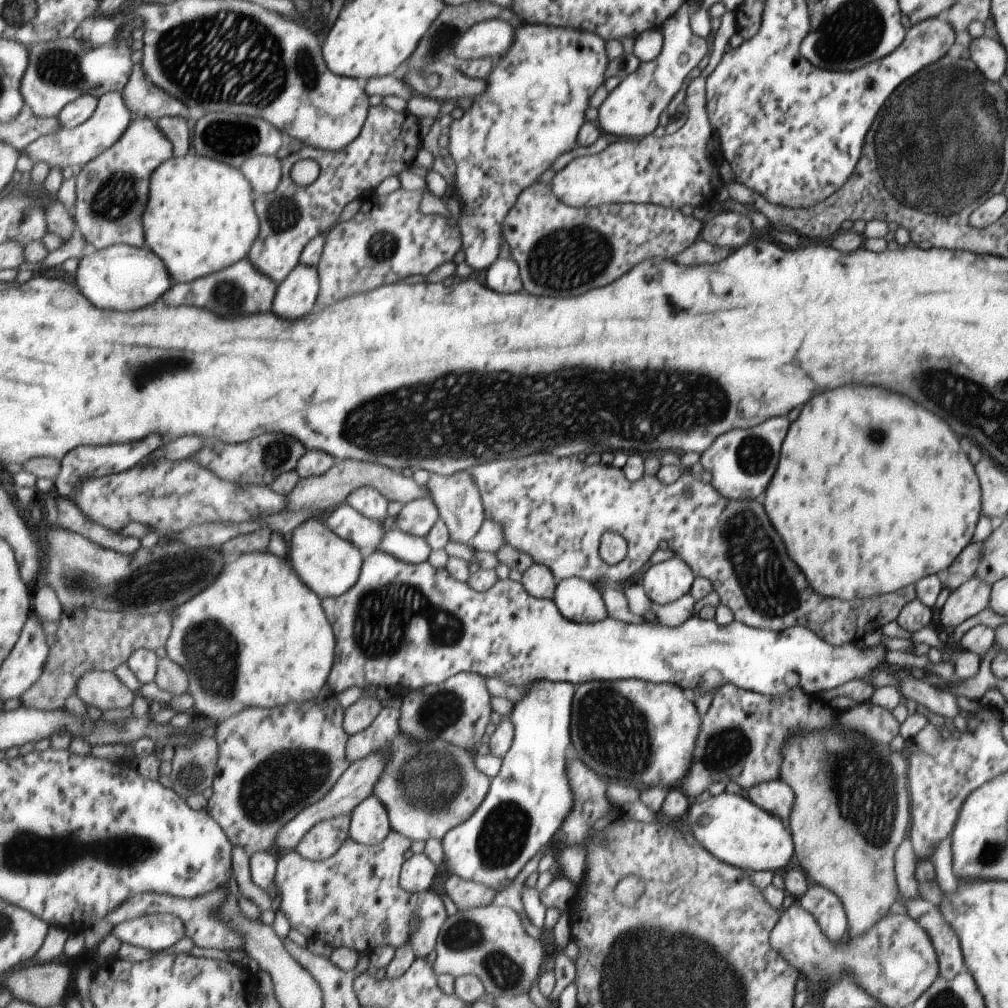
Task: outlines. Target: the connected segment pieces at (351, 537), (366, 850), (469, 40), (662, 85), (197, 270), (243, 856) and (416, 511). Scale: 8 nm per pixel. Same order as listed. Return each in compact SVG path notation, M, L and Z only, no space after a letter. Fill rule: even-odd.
M345 502L339 505L327 518L329 530L336 532L341 538L354 542L355 546L365 552L372 551L383 538L385 529L382 520L373 520L359 514L353 506Z
M390 830L383 841L371 846L347 838L335 856L323 861L303 858L296 850L290 851L279 859L275 876L275 883L279 886L281 896L279 910L285 913L289 924L295 927L297 932L310 940L323 940L332 948L346 946L370 955L371 951L378 949L379 946L391 946L393 950L397 950L401 946L411 944L415 954L413 958L425 958L435 948L447 915L441 898L431 890L409 894L399 886L398 876L404 861L403 854L409 846L410 840ZM413 918L417 918L420 923L411 934L409 924Z
M484 20L470 26L451 46L459 60L503 56L513 42L511 24L501 20Z
M681 4L675 14L669 16L661 26L662 46L657 58L640 62L635 72L622 78L601 102L597 109L597 124L603 132L621 138L641 138L657 128L657 118L669 104L669 100L681 88L687 72L699 64L709 52L704 38L695 36L689 26L688 4Z
M194 151L187 153L187 156L174 156L163 162L151 176L149 202L143 214L146 246L166 262L174 283L193 282L218 273L250 256L251 248L262 230L255 200L253 186L241 169Z
M234 847L234 864L231 868L239 894L247 897L253 904L256 903L260 910L270 908L271 900L266 896L265 891L253 882L250 856L245 848Z
M417 498L402 505L392 528L413 536L425 537L438 519L438 509L431 498Z

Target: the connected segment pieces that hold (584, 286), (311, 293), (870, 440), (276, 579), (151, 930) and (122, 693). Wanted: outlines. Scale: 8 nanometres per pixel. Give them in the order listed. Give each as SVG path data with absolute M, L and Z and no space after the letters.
M537 182L527 186L523 194L519 194L519 202L515 202L515 210L503 218L503 238L507 242L508 255L517 264L523 288L535 296L579 296L587 290L605 286L627 273L635 265L651 258L675 258L683 250L693 245L701 224L695 216L683 216L677 210L663 208L651 203L613 203L595 207L567 206L549 190L549 184Z
M301 261L287 280L278 285L272 310L285 320L301 320L313 310L321 289L318 266L307 266Z
M843 386L829 390L827 394L819 394L819 398L811 398L807 406L801 408L795 422L791 422L791 434L787 434L787 442L783 442L783 458L779 458L779 474L771 478L771 486L767 486L767 494L763 494L763 506L767 506L767 514L771 514L771 522L775 522L775 530L783 534L783 542L787 542L787 554L803 566L803 574L811 578L810 586L825 598L837 600L866 600L885 593L893 593L903 586L913 585L919 578L931 575L942 575L947 566L957 560L958 555L969 544L975 524L982 512L982 496L977 476L967 456L959 452L959 442L949 426L927 412L921 406L915 406L909 398L903 398L893 392L877 390L871 386Z
M249 552L227 560L223 572L219 574L219 578L209 588L205 588L203 592L197 594L195 598L191 598L189 602L179 606L172 613L173 628L165 648L168 656L173 658L175 662L182 664L189 674L190 685L188 692L194 699L193 711L203 716L209 716L209 718L215 718L220 723L237 716L239 713L243 713L243 710L247 708L253 708L253 706L275 708L277 706L287 706L291 702L307 702L307 700L318 696L319 692L329 682L331 670L333 670L335 664L335 648L337 648L335 630L333 630L325 610L323 610L321 600L322 598L302 581L292 563L285 560L284 557L276 556L270 552Z
M157 913L114 925L112 932L122 942L150 951L160 951L171 948L187 937L187 926L179 915Z
M87 670L77 684L77 695L86 705L99 710L129 708L135 702L134 688L117 678L113 671Z

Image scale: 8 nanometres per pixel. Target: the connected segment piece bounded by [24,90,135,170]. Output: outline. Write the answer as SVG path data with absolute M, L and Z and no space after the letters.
M112 90L99 97L97 110L85 124L77 128L61 129L55 134L39 137L35 142L28 145L24 151L35 164L45 162L49 169L59 168L63 170L70 167L78 170L111 148L127 132L127 128L131 126L134 119L135 116L123 100L123 93Z

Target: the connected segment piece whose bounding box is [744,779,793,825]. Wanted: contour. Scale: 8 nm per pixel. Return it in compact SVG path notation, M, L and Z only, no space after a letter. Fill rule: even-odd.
M781 779L771 782L761 782L744 792L755 806L769 812L771 816L777 816L783 824L789 820L789 812L793 808L793 794L788 784Z

